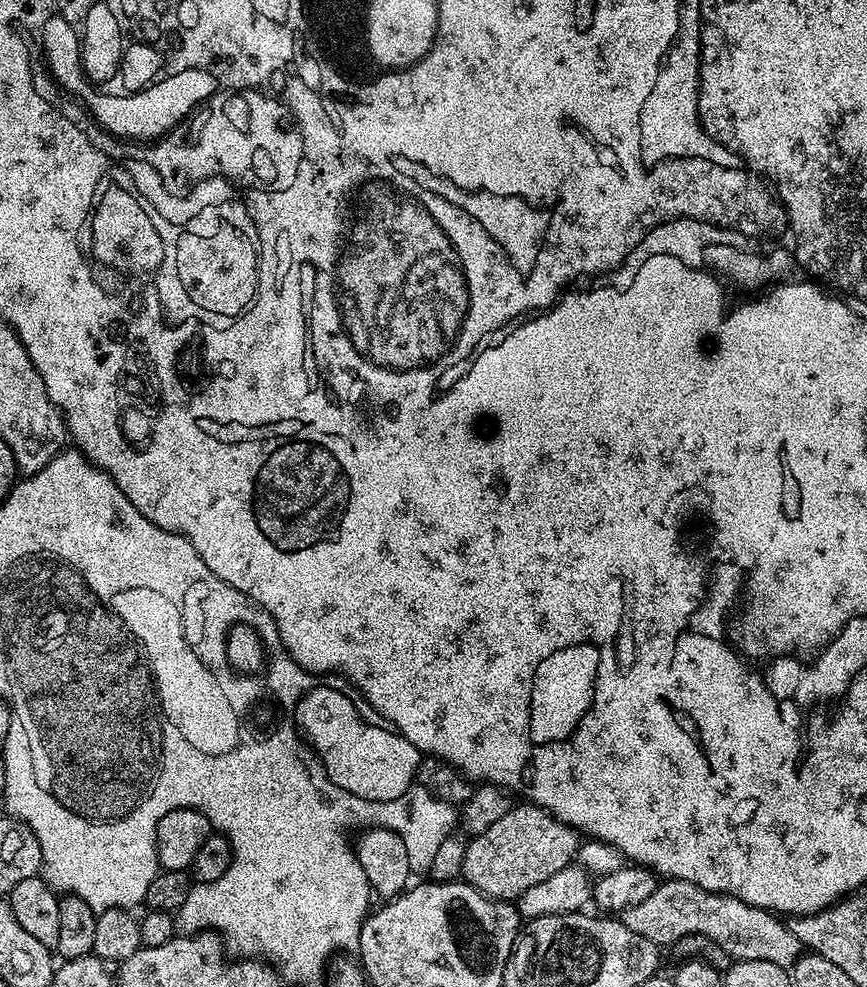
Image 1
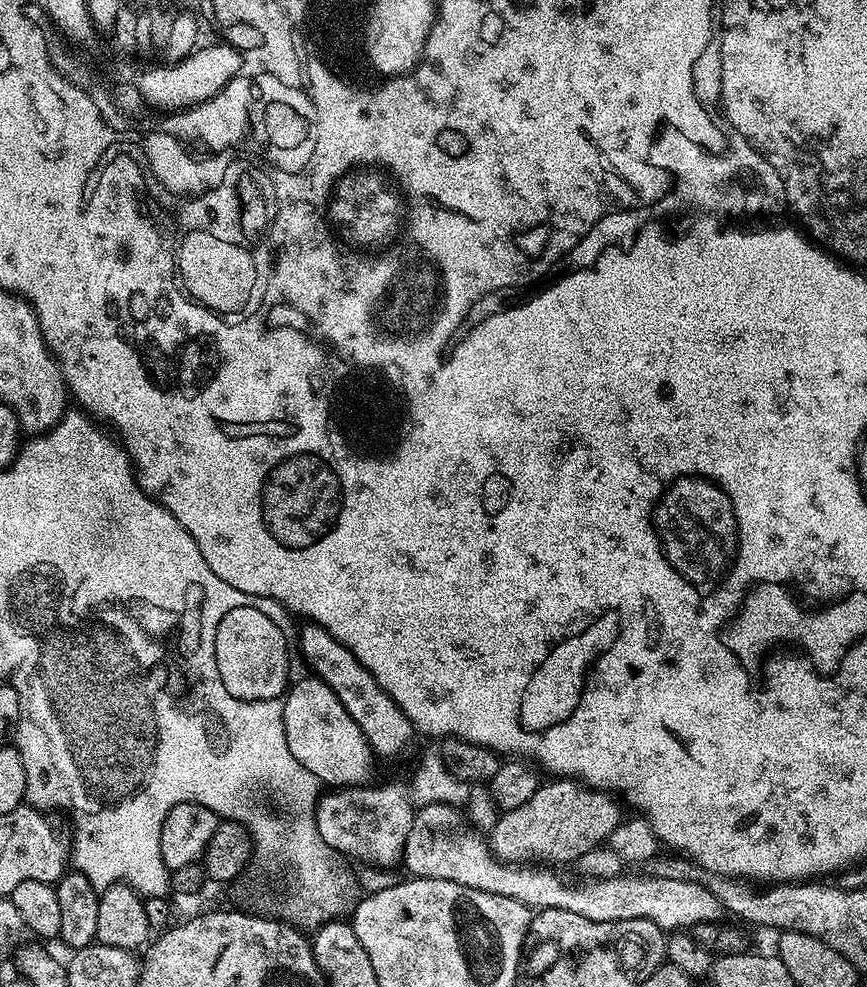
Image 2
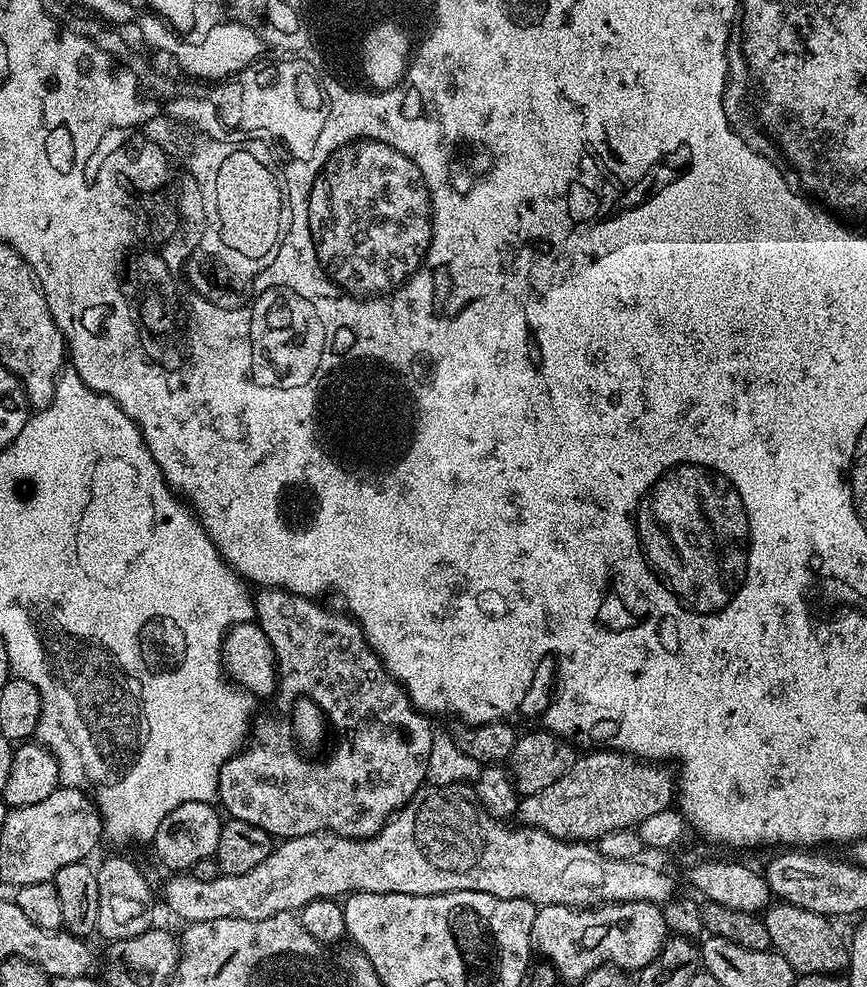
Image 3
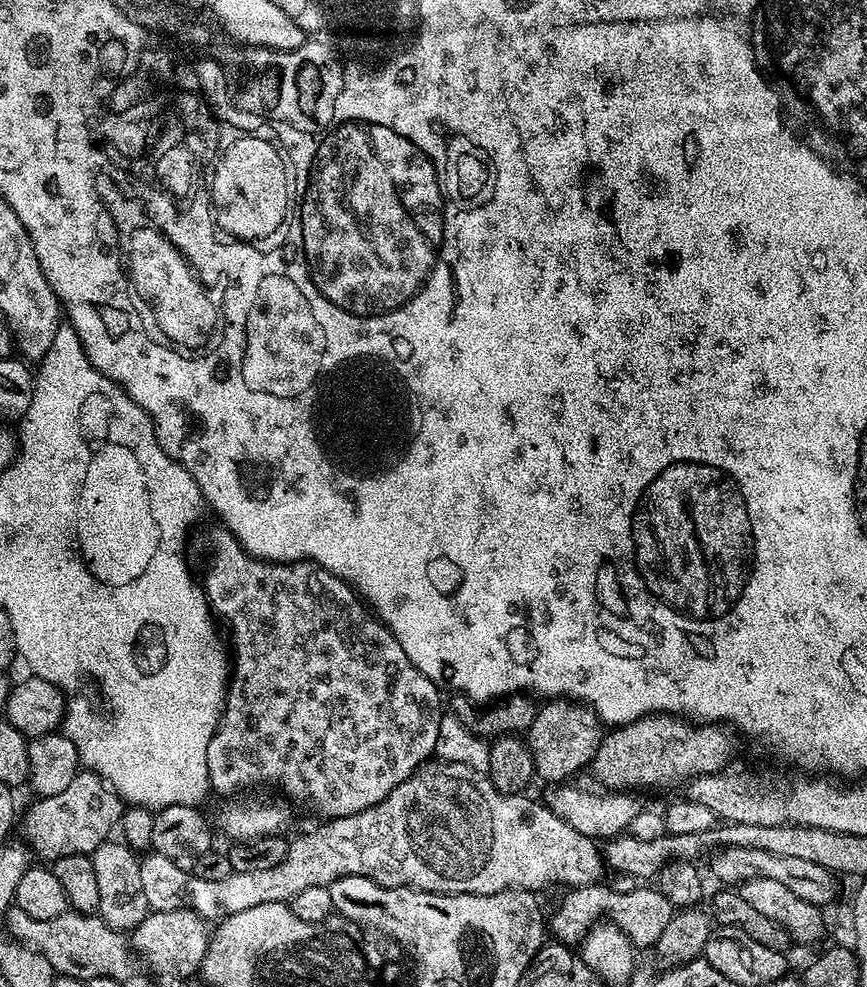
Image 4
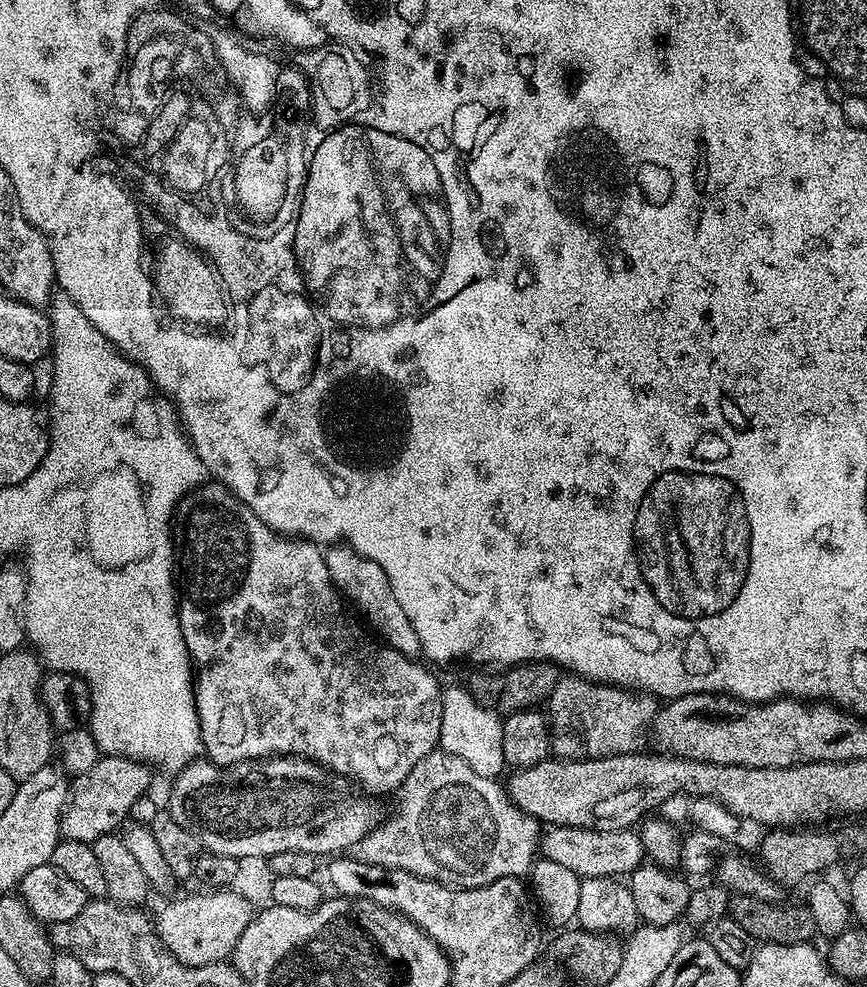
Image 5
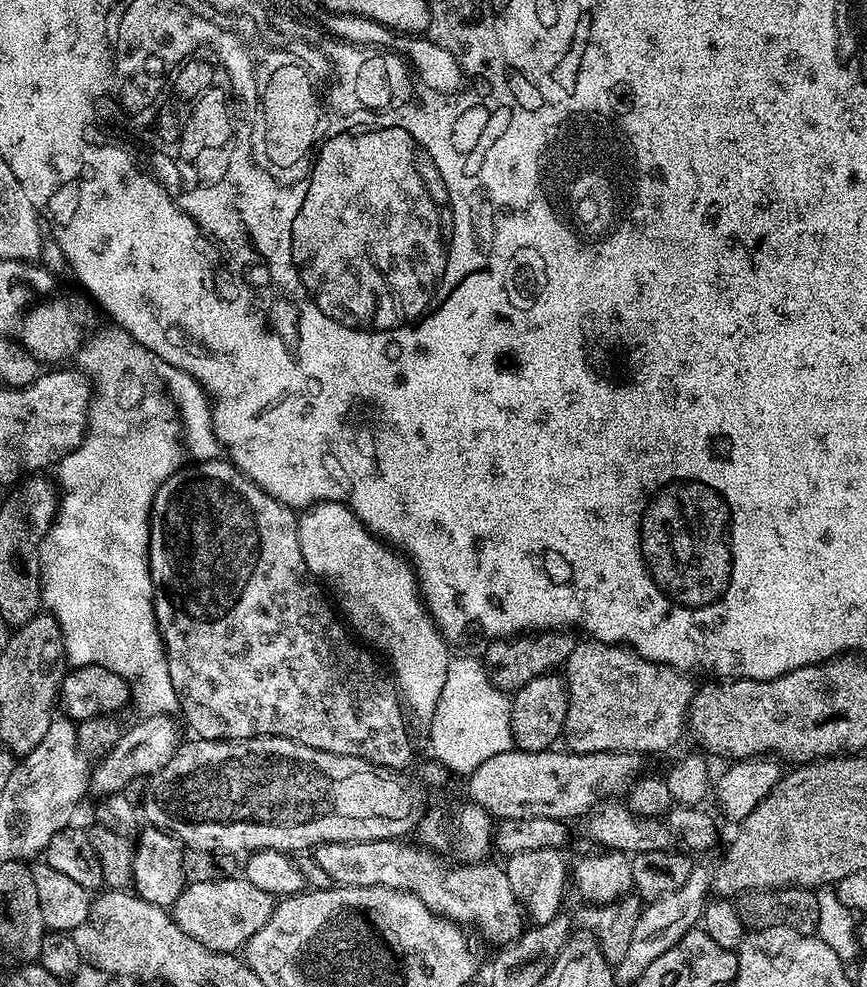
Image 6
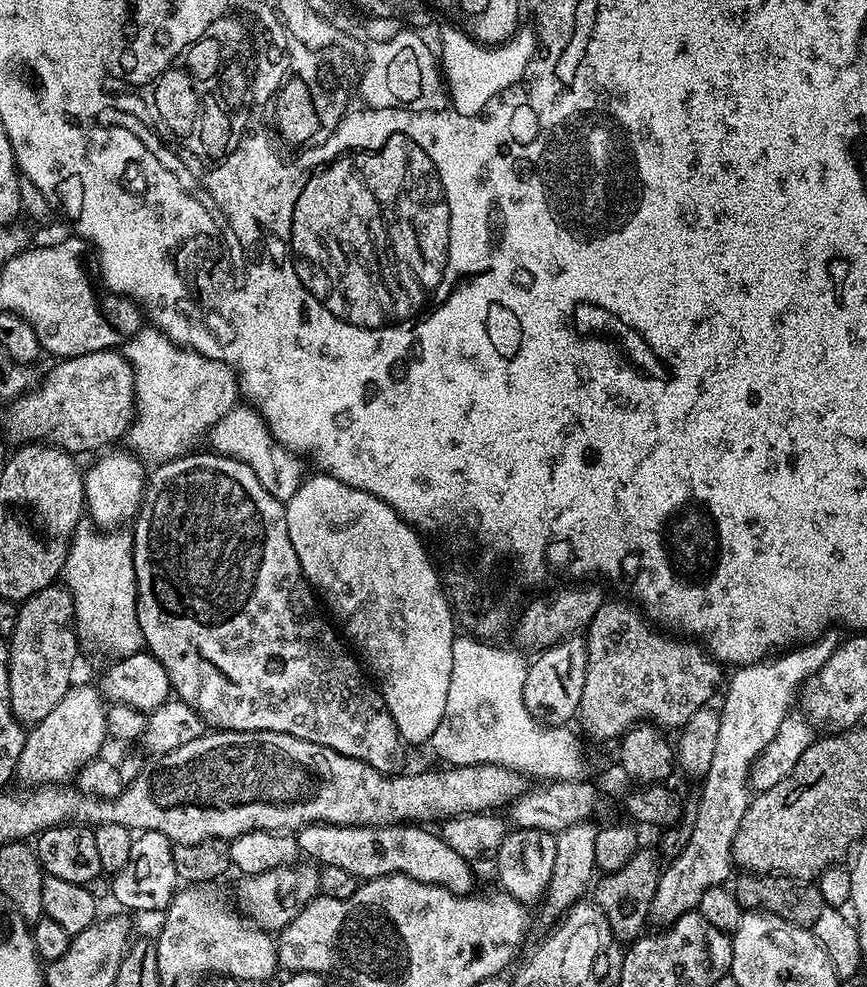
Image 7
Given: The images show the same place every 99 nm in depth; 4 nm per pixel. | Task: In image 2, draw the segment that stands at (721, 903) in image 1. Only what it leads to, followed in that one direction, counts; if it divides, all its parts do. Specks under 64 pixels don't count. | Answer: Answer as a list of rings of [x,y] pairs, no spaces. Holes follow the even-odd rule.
[[[427,804],[413,815],[410,834],[402,857],[413,877],[458,882],[467,888],[486,890],[514,898],[528,908],[557,908],[582,914],[590,922],[622,922],[649,920],[665,930],[690,930],[695,924],[714,922],[725,915],[725,908],[698,882],[661,876],[628,876],[621,874],[609,880],[585,879],[584,884],[571,884],[548,866],[505,864],[492,853],[483,831],[472,827],[465,813],[454,804]]]

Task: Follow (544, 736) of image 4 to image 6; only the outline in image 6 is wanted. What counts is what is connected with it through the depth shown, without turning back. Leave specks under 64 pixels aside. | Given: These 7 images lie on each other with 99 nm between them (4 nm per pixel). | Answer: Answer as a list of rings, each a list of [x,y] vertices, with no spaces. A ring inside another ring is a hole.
[[[591,638],[581,639],[574,646],[570,658],[562,669],[562,676],[567,683],[569,709],[566,710],[565,724],[562,733],[563,743],[573,752],[635,752],[645,754],[644,752],[664,752],[667,748],[672,748],[680,740],[680,735],[685,735],[686,721],[688,719],[688,708],[692,704],[692,697],[696,695],[698,688],[694,683],[693,677],[671,668],[665,664],[656,664],[653,660],[642,658],[636,651],[623,644],[604,644],[601,640]]]

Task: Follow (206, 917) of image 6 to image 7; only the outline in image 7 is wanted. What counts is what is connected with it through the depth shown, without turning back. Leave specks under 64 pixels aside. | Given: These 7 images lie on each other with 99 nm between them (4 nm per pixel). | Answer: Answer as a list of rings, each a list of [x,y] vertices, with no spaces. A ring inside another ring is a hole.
[[[297,862],[286,868],[266,870],[257,876],[244,876],[241,881],[236,896],[240,899],[243,915],[266,932],[276,934],[316,899],[320,892],[320,868],[312,862]]]

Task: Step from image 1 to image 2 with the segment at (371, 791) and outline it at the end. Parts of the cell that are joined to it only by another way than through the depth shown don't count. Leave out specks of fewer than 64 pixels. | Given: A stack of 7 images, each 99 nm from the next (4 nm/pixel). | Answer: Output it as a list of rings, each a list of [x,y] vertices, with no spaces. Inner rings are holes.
[[[308,674],[305,680],[298,681],[288,693],[283,693],[282,699],[282,726],[286,730],[286,746],[290,746],[290,754],[294,754],[294,758],[298,758],[298,762],[302,762],[302,766],[306,766],[306,770],[310,770],[310,774],[314,774],[314,778],[318,778],[321,785],[331,786],[333,789],[347,788],[367,785],[373,779],[373,750],[362,734],[358,722],[350,718],[346,706],[338,702],[338,694],[334,694],[334,690],[326,686],[326,682],[322,682],[315,674]]]

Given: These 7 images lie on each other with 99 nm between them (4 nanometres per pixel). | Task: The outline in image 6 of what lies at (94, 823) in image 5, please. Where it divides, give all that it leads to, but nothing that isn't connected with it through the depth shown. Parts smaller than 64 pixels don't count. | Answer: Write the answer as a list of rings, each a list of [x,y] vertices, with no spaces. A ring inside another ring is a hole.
[[[168,714],[144,716],[133,728],[125,727],[120,733],[114,750],[110,750],[95,761],[91,769],[91,795],[96,795],[96,798],[117,795],[123,793],[124,788],[134,778],[151,778],[160,772],[162,766],[166,766],[166,762],[174,758],[182,743],[181,725],[179,723],[176,725],[172,719],[173,717]]]

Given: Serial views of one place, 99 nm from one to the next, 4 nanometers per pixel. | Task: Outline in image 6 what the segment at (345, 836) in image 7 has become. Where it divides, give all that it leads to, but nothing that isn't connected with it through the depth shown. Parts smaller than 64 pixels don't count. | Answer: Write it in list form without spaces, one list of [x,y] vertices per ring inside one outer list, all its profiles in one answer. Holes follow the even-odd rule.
[[[407,839],[399,840],[375,840],[374,842],[326,842],[317,844],[314,855],[319,864],[330,874],[333,885],[341,884],[344,888],[377,888],[386,886],[394,890],[402,890],[422,898],[426,906],[439,916],[447,920],[455,920],[461,926],[473,924],[490,943],[495,946],[511,944],[525,931],[526,916],[521,904],[516,900],[513,889],[507,878],[505,869],[500,864],[488,864],[489,862],[451,862],[447,864],[443,855],[437,854],[430,848],[419,843],[407,844]]]

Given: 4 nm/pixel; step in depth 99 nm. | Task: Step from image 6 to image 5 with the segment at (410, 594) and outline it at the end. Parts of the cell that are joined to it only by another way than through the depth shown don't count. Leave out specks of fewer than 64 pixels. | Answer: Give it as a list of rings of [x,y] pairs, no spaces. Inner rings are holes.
[[[332,546],[324,552],[324,561],[332,583],[349,601],[360,607],[360,612],[376,627],[375,635],[388,647],[398,650],[404,656],[413,658],[421,655],[418,634],[414,634],[414,626],[410,618],[406,618],[406,610],[398,606],[398,598],[394,598],[394,590],[378,562],[358,554],[347,546]]]

